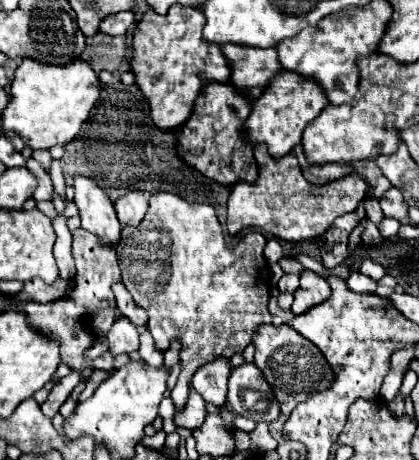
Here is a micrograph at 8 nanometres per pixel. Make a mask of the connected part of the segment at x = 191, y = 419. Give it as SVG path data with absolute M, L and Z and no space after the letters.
M191 388L189 398L187 398L187 404L181 410L175 412L173 422L177 426L183 426L183 428L193 430L193 428L199 428L201 426L201 422L205 420L205 416L207 416L205 400L199 396L199 392L193 392L193 388Z

